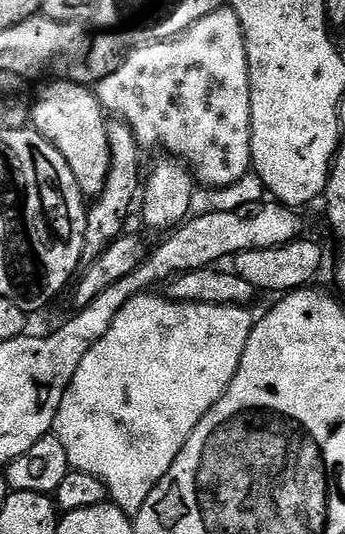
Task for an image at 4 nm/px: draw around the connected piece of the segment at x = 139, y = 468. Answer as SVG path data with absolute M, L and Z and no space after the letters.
M142 294L136 296L131 302L127 302L123 310L115 314L115 322L111 322L111 330L107 330L107 334L103 334L103 338L99 338L99 342L95 342L91 350L87 350L87 358L79 362L79 370L75 370L75 378L63 394L63 402L59 402L59 410L55 414L52 431L52 435L57 436L59 442L63 442L63 450L67 450L70 469L99 477L108 486L110 497L129 496L127 508L133 514L141 509L143 502L147 502L151 490L164 478L167 470L171 470L175 458L179 458L195 426L199 426L201 419L217 405L219 398L223 398L227 386L231 386L239 370L239 362L243 362L243 350L247 350L247 338L251 338L251 330L255 323L255 316L252 316L249 313L250 309L245 306L236 308L230 304L227 306L178 304L176 300L168 299L164 295L161 295L162 297L153 295L157 294Z

